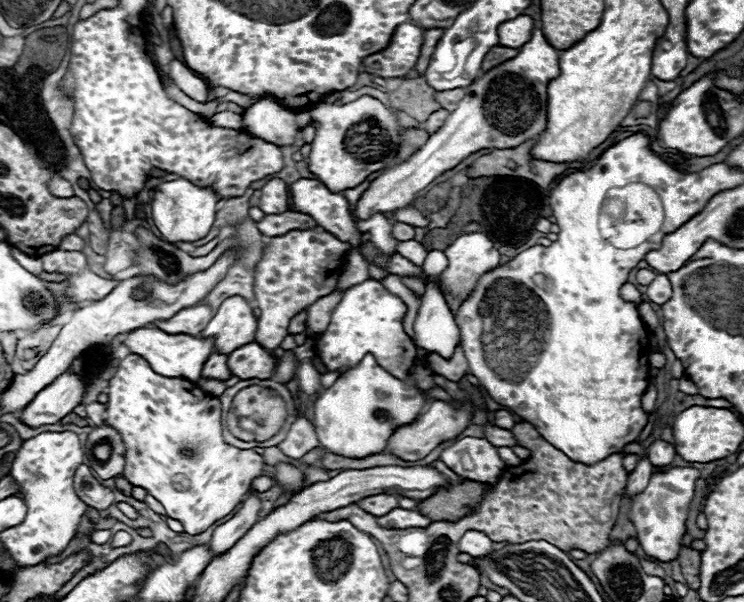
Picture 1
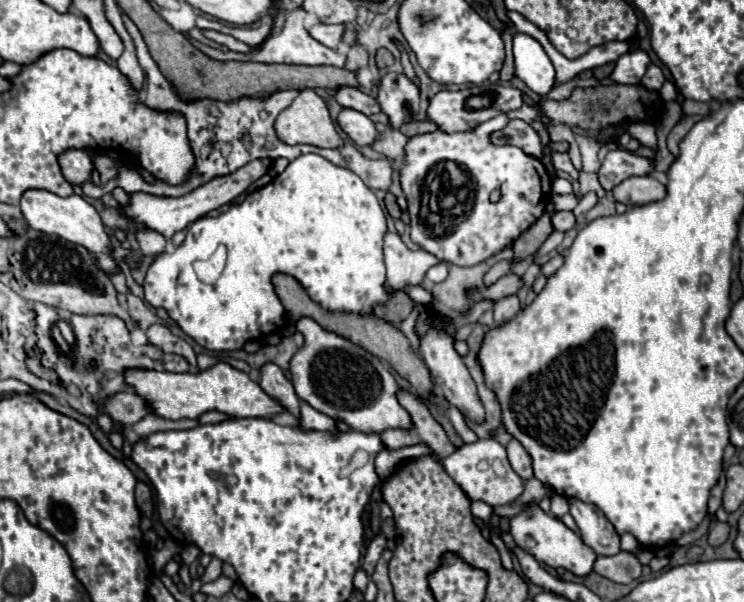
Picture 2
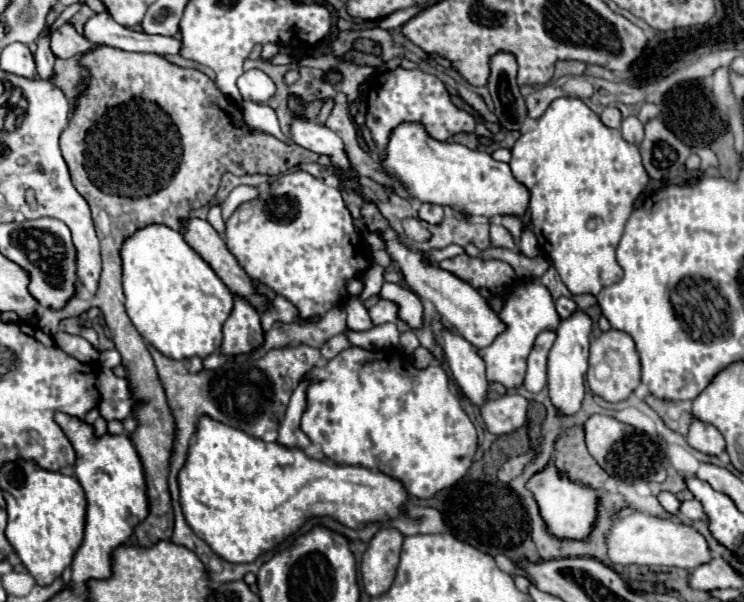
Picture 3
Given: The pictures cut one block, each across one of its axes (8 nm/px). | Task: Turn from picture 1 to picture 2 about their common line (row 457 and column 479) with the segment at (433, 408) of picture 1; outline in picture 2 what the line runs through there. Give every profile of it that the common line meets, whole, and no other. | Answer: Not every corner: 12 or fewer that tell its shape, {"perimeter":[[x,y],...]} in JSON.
{"perimeter":[[420,312],[420,352],[438,390],[470,422],[484,404],[450,334]]}

